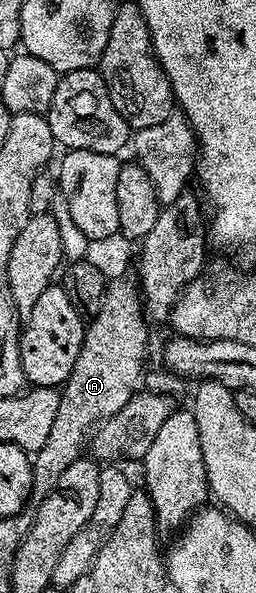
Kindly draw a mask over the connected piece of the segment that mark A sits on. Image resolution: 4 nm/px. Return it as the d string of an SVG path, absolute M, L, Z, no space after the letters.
M120 277L109 281L108 290L104 294L104 303L97 314L91 315L84 331L84 343L78 352L78 360L70 372L68 381L60 390L60 403L58 404L58 417L50 428L50 437L46 444L35 451L32 458L32 494L42 499L56 489L62 472L70 464L74 464L84 453L90 442L90 435L98 424L105 422L114 412L118 412L132 399L133 394L141 389L142 379L145 377L144 357L148 354L148 326L142 294L135 281L128 282L127 277Z

